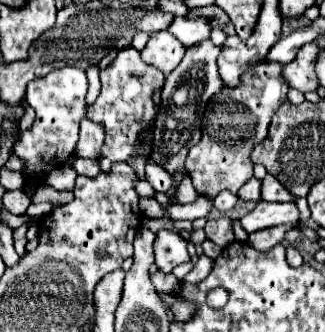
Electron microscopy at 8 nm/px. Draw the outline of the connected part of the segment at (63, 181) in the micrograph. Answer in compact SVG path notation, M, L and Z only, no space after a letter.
M62 165L54 171L50 171L46 175L44 183L54 187L56 191L74 191L74 179L76 179L76 171L70 165Z

